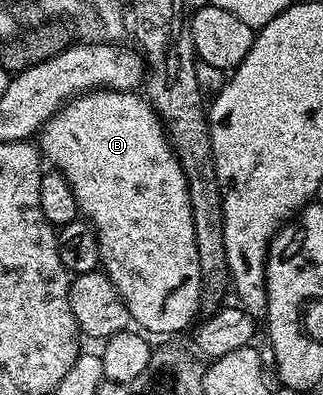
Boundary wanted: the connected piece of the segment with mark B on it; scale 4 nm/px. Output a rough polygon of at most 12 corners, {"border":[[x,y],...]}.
{"border":[[135,91],[37,135],[132,324],[175,335],[205,280],[189,185]]}

